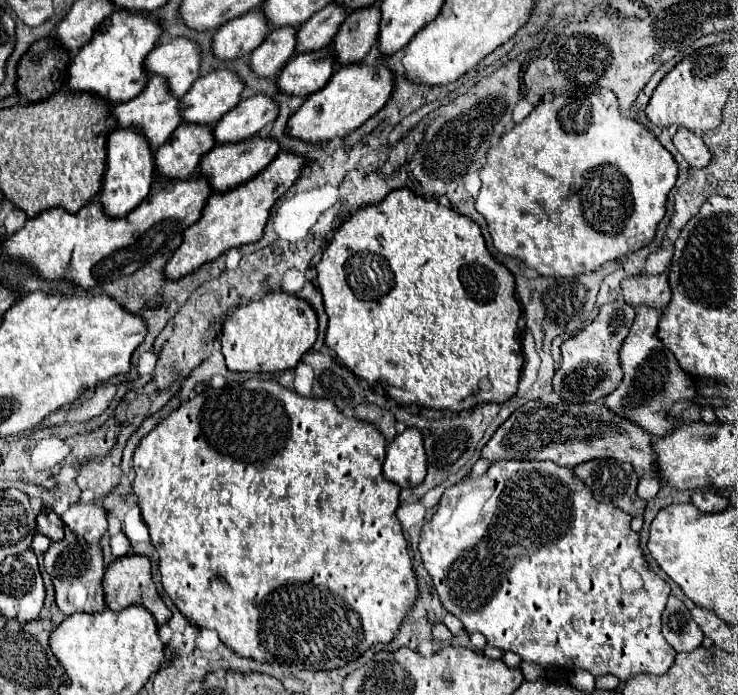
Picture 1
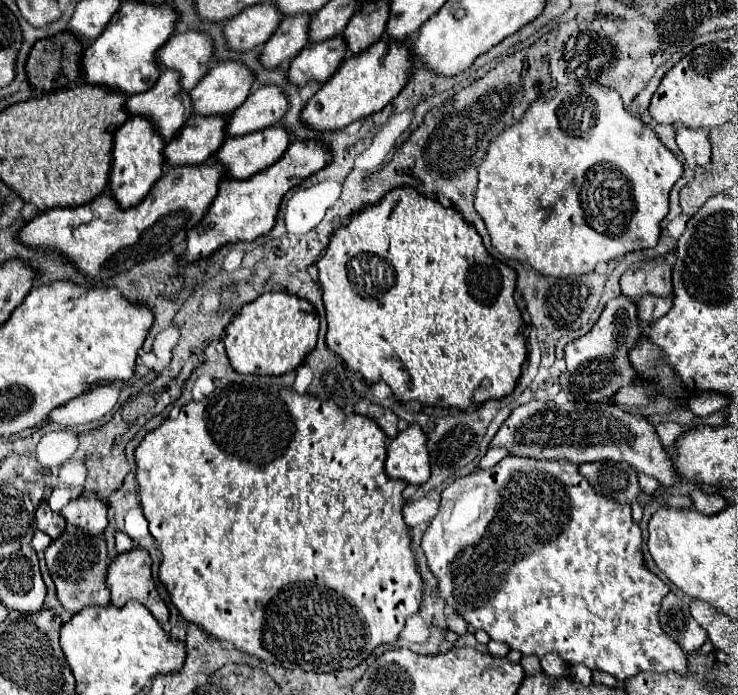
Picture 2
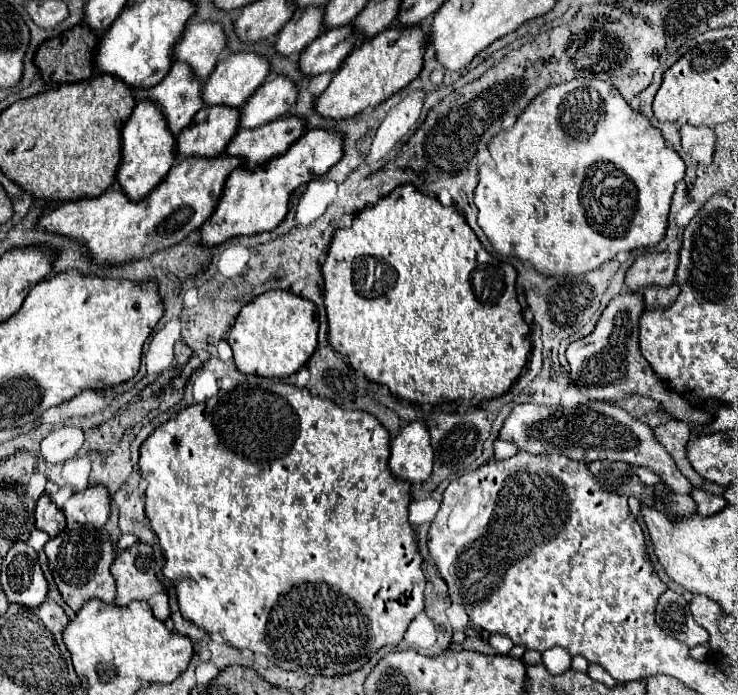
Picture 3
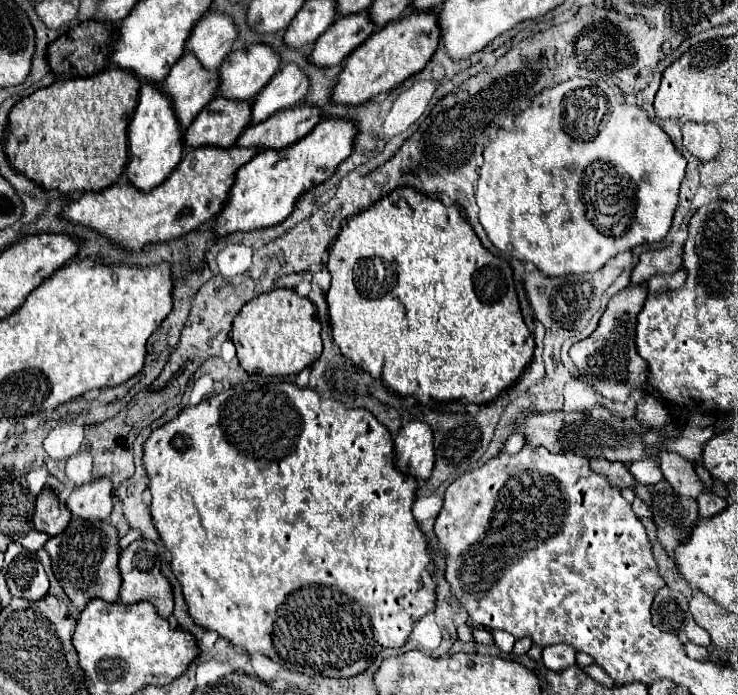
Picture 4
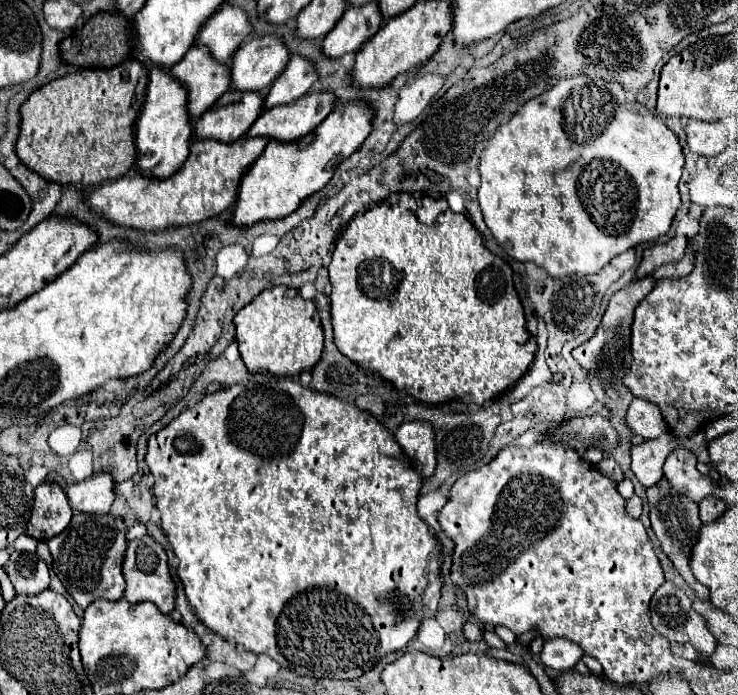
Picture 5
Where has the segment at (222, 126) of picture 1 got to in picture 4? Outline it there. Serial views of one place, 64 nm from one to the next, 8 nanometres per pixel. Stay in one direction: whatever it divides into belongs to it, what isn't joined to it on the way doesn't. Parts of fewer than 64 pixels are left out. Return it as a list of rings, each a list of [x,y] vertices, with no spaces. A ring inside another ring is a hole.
[[[294,64],[282,66],[252,100],[250,122],[258,124],[272,114],[298,106],[308,92],[308,78]]]

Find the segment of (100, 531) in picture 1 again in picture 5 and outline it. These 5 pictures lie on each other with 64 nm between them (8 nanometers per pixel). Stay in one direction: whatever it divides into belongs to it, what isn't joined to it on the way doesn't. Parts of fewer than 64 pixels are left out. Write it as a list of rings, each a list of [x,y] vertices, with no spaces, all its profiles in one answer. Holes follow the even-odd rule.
[[[100,472],[66,488],[72,510],[82,514],[108,514],[114,502],[114,482],[110,474]]]

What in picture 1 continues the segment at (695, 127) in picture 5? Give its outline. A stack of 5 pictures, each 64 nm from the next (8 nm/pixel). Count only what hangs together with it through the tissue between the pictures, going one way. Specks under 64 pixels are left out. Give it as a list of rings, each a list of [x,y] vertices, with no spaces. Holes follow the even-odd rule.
[[[678,128],[678,132],[674,134],[674,146],[684,156],[684,160],[690,164],[690,168],[708,166],[710,154],[708,154],[708,148],[704,146],[700,134]]]

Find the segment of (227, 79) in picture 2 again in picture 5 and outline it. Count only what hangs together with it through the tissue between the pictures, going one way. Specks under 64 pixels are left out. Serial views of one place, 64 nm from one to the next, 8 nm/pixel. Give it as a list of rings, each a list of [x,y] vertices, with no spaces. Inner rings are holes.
[[[278,36],[252,38],[230,60],[230,88],[238,92],[266,90],[286,68],[288,50]]]

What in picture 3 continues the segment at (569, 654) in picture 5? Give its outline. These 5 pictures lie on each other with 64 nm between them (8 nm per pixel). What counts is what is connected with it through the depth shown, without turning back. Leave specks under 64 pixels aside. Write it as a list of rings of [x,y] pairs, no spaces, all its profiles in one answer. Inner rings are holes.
[[[552,648],[542,654],[542,662],[550,674],[564,674],[566,670],[570,670],[570,660],[572,658],[568,658],[568,654],[564,654],[564,650],[560,648]]]

